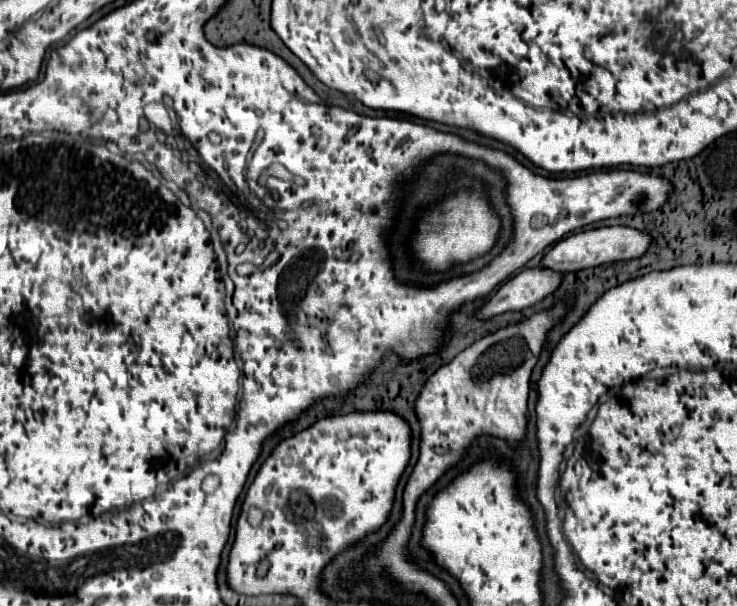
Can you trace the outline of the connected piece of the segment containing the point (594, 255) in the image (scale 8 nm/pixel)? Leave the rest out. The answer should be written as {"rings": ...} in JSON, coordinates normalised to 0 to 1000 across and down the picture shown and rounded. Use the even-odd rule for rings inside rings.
{"rings":[[[815,375],[815,378],[788,381],[788,384],[780,384],[780,388],[761,394],[734,427],[731,441],[758,447],[758,450],[772,450],[772,447],[786,447],[786,444],[796,444],[796,441],[810,441],[810,437],[824,434],[824,431],[834,434],[834,431],[867,424],[881,411],[881,404],[883,404],[883,391],[872,381],[864,381],[856,375]]]}

